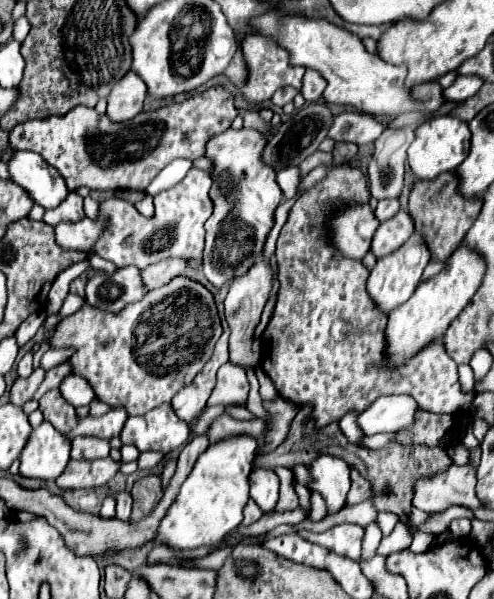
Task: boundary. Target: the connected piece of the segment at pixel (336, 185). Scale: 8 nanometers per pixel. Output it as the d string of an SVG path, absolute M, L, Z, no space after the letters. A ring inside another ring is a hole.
M342 164L332 168L326 174L326 178L316 182L312 188L308 188L290 208L288 220L282 226L276 244L280 290L278 290L278 300L276 300L272 320L262 336L262 370L274 382L282 398L298 406L310 404L314 408L312 414L316 426L326 426L334 420L340 420L342 414L346 414L346 410L362 412L376 398L392 396L392 394L408 394L418 402L422 410L428 412L438 412L438 414L466 412L470 410L474 394L466 394L460 390L456 362L446 354L442 340L434 342L434 346L426 346L422 354L416 354L414 358L410 358L410 362L406 362L406 366L398 366L398 370L390 370L386 362L382 362L382 354L386 354L388 314L382 314L378 306L374 306L374 300L366 290L366 278L370 270L360 260L344 258L342 254L338 254L338 250L332 250L330 232L328 232L328 220L332 218L332 214L336 214L344 206L368 204L368 200L370 200L370 190L364 174L358 168ZM336 320L346 320L344 338L338 340L330 334L330 328Z

